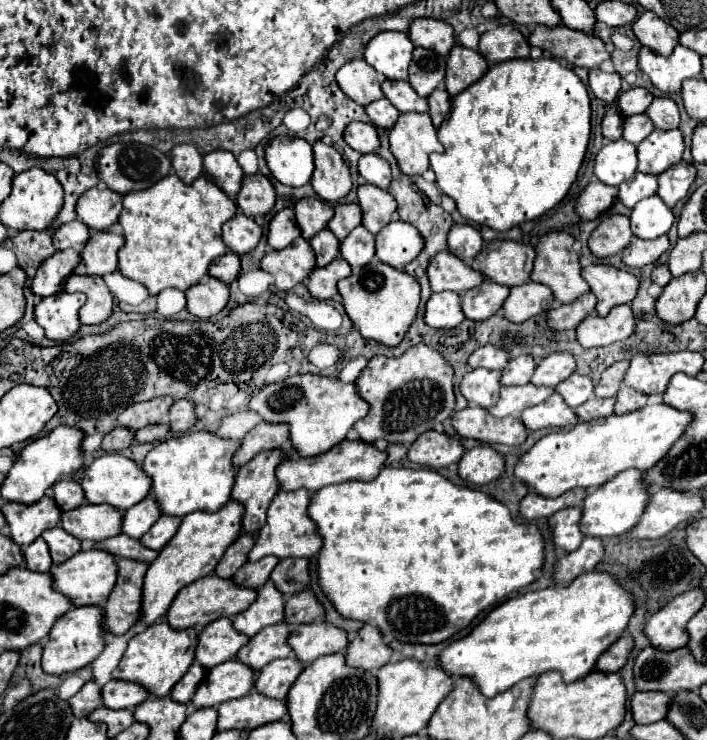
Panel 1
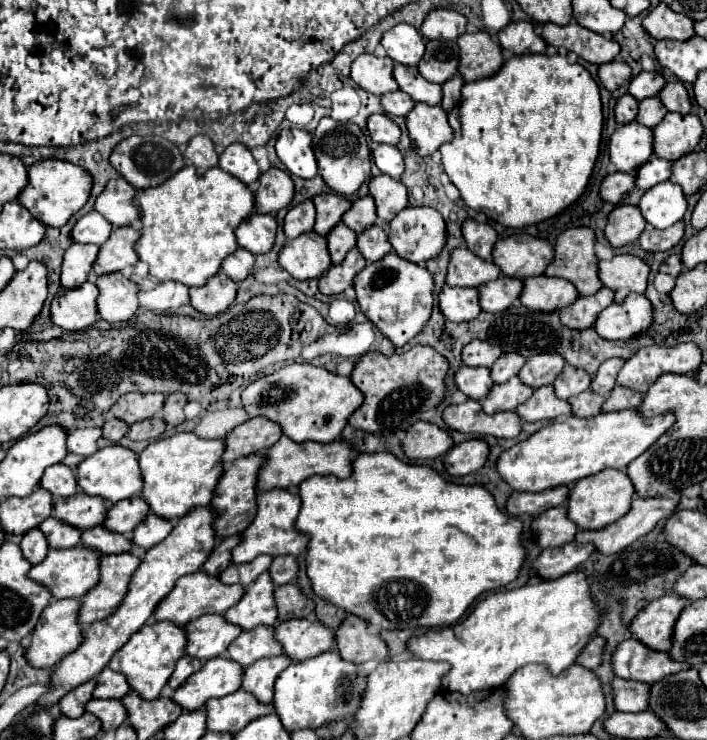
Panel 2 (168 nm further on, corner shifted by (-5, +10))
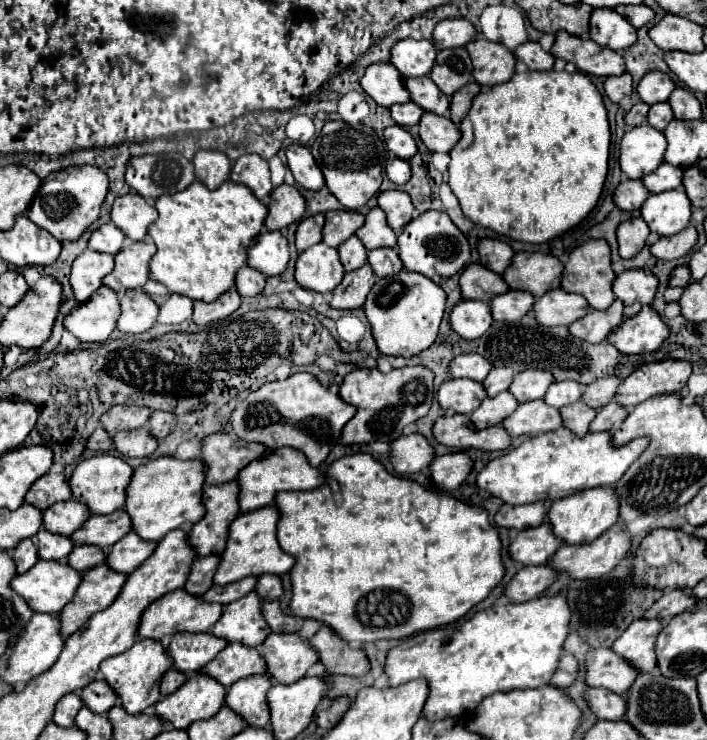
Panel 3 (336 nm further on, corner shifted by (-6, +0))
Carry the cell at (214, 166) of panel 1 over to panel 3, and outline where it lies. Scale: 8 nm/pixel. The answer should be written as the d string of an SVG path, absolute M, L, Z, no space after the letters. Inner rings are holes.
M256 154L240 156L234 162L230 180L248 186L252 190L252 194L256 198L260 198L260 200L268 200L270 194L272 194L272 182L270 182L268 162L262 160L260 156L256 156Z

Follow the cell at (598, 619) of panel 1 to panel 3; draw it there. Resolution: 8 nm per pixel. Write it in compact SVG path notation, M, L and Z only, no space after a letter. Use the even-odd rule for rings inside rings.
M544 596L522 604L492 606L476 612L466 622L418 632L418 636L402 640L388 652L384 664L388 686L424 678L430 692L422 716L426 720L462 716L462 710L474 710L494 692L546 686L562 654L568 622L570 608L566 598Z

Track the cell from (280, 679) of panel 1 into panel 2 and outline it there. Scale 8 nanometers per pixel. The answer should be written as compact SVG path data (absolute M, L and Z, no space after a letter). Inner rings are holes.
M285 654L273 656L273 658L263 658L263 660L255 662L249 668L245 668L241 688L255 694L261 702L269 704L269 702L273 702L275 680L289 664L291 662L289 662L289 658L285 658Z

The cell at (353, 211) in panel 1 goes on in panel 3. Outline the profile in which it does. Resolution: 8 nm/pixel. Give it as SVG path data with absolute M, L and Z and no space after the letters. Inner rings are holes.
M374 208L366 216L366 224L356 232L366 250L396 248L396 232L388 226L382 208Z

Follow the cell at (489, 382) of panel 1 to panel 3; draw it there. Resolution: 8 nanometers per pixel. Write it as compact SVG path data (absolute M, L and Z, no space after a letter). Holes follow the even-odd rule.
M458 378L448 380L438 390L438 404L442 410L454 410L458 414L472 414L486 398L484 386L480 382Z

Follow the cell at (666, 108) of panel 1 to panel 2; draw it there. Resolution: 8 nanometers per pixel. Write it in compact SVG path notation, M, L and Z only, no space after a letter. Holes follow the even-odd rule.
M669 82L669 84L665 84L665 88L659 92L659 98L661 98L663 106L669 112L679 112L679 114L691 112L689 94L687 94L687 90L685 90L685 86L681 82Z

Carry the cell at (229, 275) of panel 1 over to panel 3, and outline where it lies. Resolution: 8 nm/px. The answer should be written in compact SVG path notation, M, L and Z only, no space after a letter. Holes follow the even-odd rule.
M244 266L236 274L236 290L240 296L256 296L264 290L266 286L266 276L250 266Z

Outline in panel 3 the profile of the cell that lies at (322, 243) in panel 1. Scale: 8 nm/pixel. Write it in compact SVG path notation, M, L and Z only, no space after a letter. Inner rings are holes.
M352 236L352 238L346 240L342 246L338 246L338 252L340 252L340 260L342 260L346 272L352 272L352 270L362 268L362 266L366 264L366 260L368 260L366 248L364 248L364 244L358 240L358 236Z

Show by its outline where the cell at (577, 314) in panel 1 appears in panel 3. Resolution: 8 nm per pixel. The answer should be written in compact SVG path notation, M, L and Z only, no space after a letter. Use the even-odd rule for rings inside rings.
M614 300L614 304L608 310L590 310L584 318L576 320L570 326L570 334L586 342L600 344L608 338L612 330L616 330L622 324L624 320L622 310L624 304L620 300Z

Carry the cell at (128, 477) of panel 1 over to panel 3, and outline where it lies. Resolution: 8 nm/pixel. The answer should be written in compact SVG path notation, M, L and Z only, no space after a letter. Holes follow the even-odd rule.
M96 454L84 458L72 472L68 484L72 490L72 498L82 502L90 514L112 514L114 510L124 506L126 500L126 484L130 482L132 468L118 456L112 454Z

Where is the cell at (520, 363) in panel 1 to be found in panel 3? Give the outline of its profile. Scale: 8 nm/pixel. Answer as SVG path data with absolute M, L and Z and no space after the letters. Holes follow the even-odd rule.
M492 368L486 380L482 382L482 386L488 396L496 396L508 390L508 386L512 384L512 378L514 378L514 372L510 368Z

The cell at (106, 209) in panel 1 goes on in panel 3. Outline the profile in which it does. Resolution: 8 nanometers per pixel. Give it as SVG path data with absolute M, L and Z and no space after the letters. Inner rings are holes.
M136 192L120 196L112 206L112 222L130 238L130 240L146 240L148 226L158 218L154 204Z

